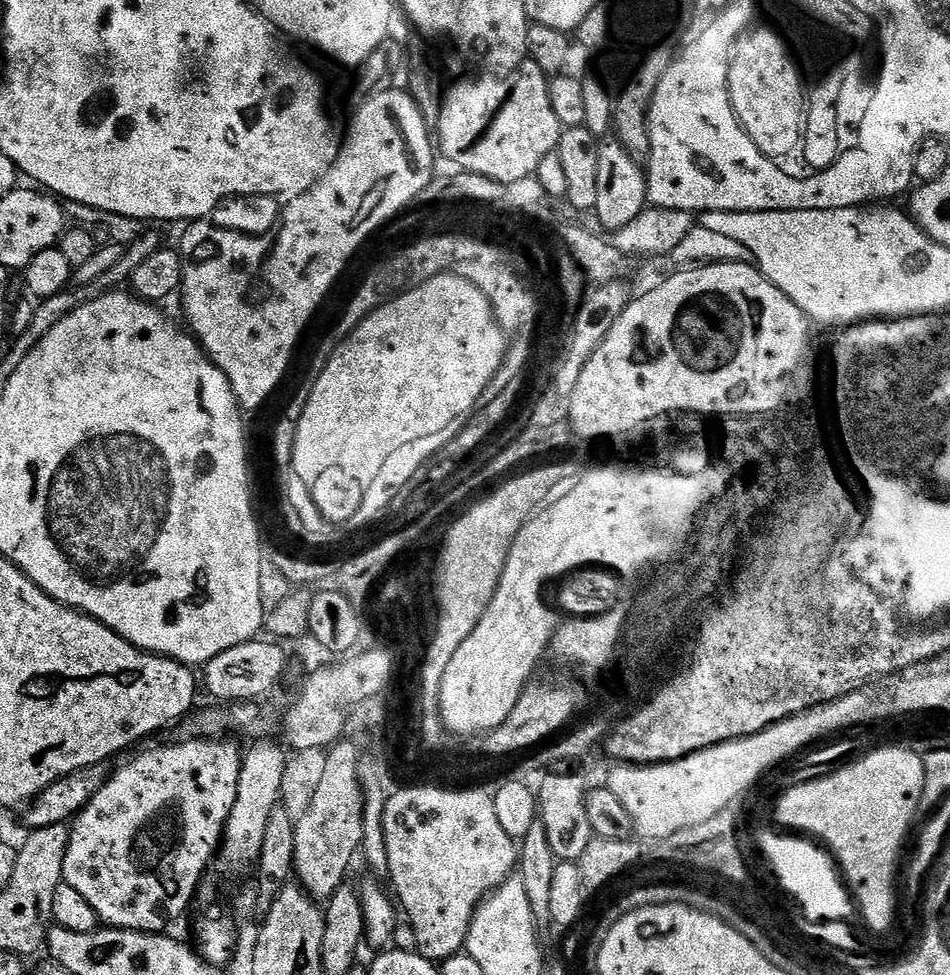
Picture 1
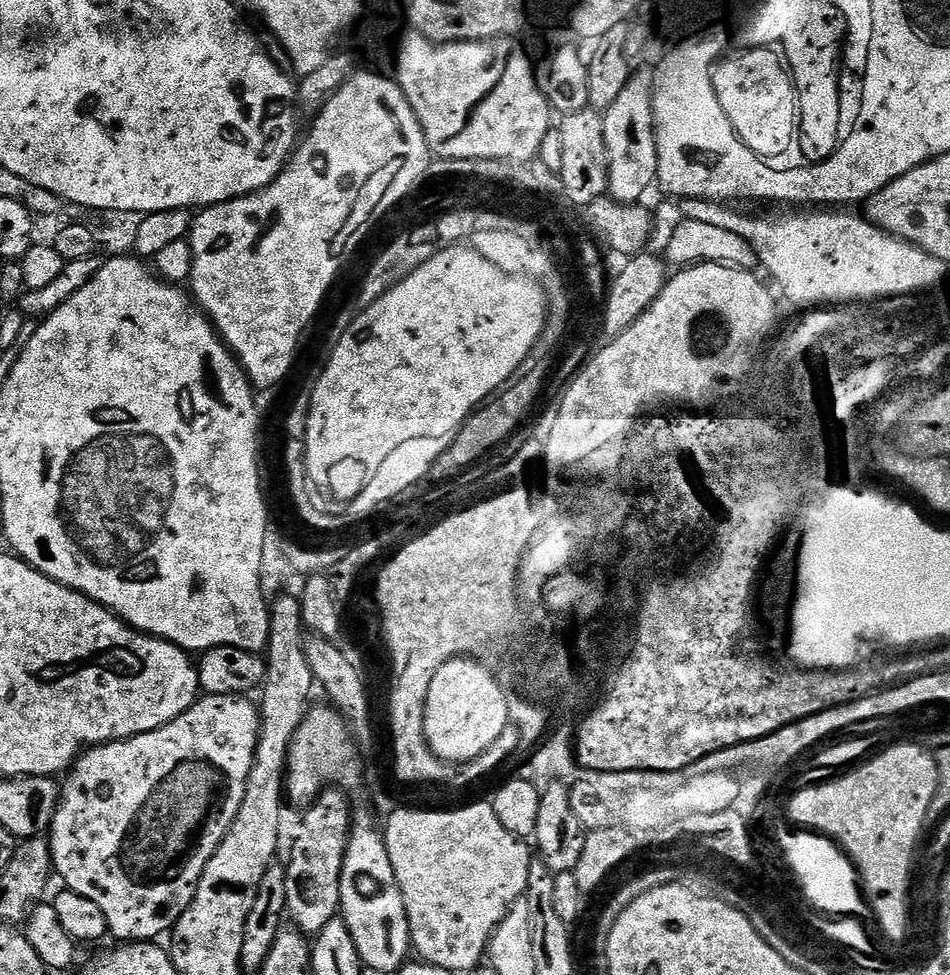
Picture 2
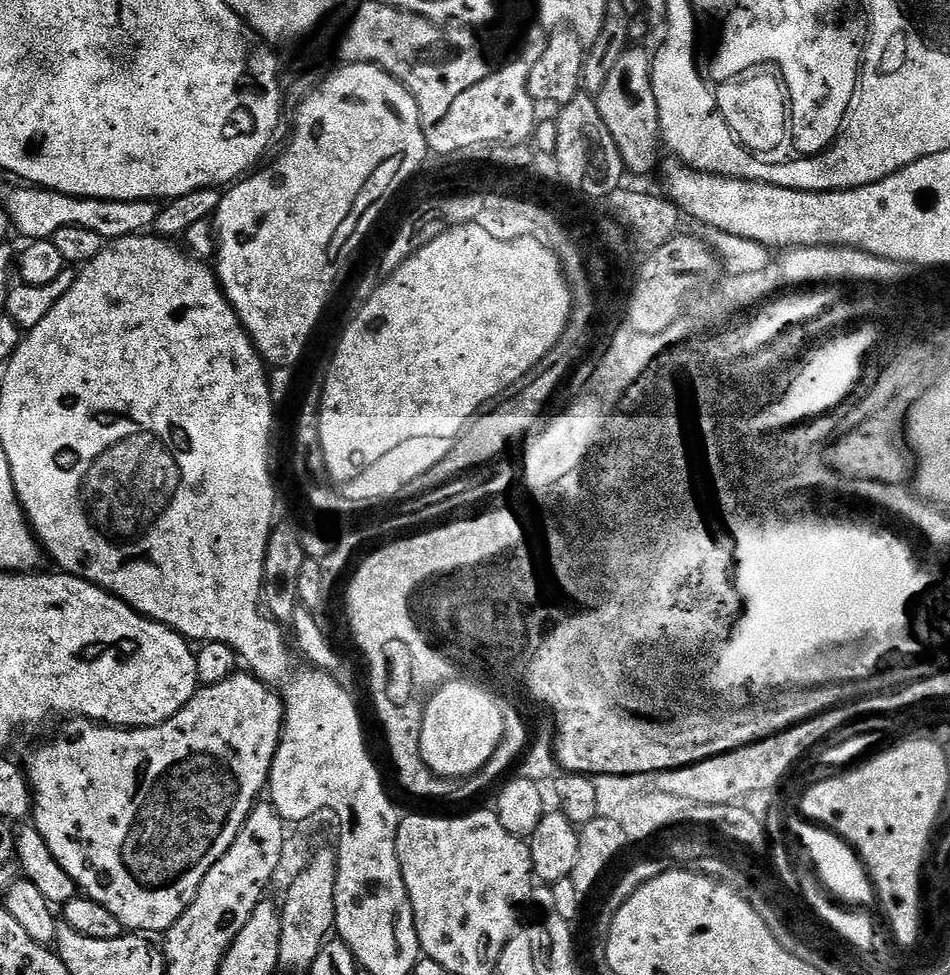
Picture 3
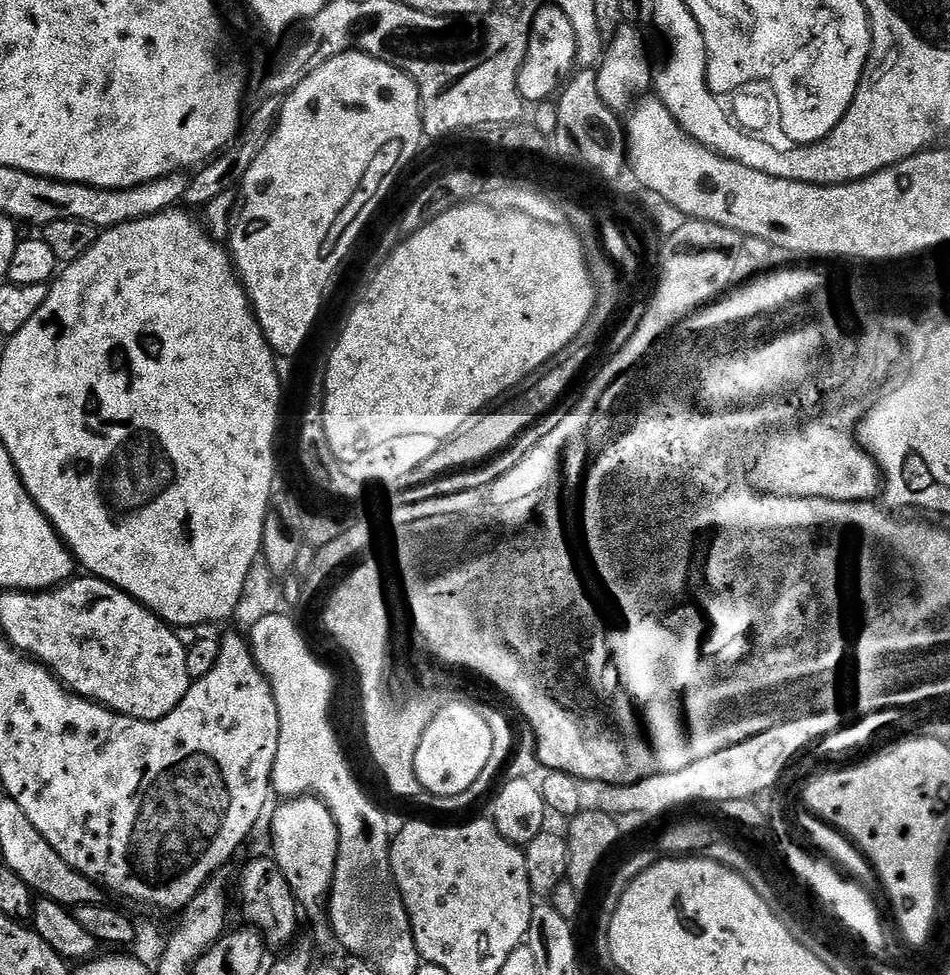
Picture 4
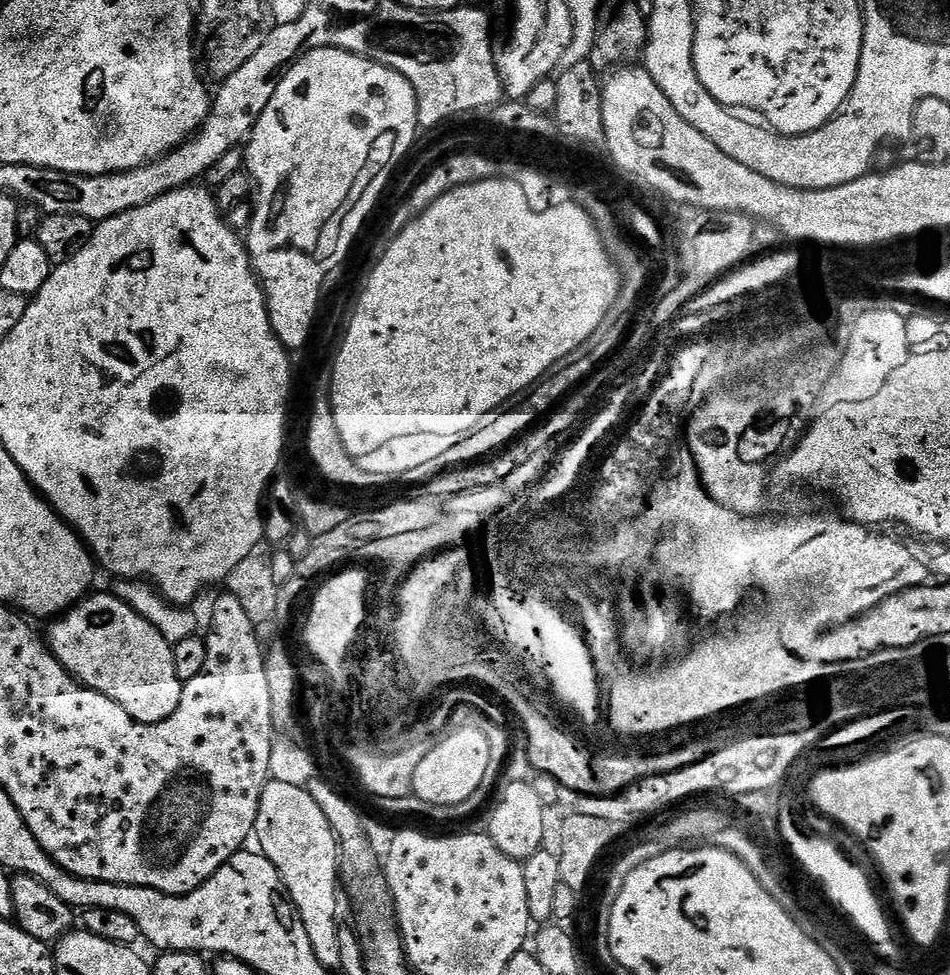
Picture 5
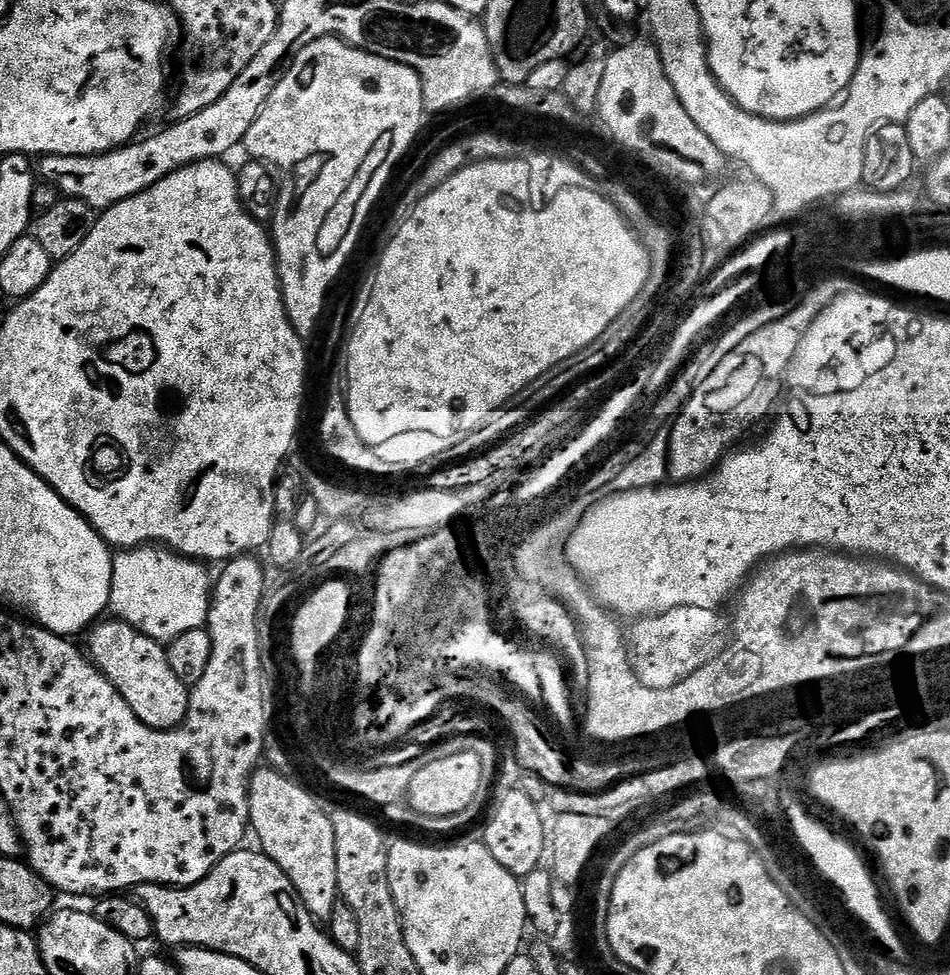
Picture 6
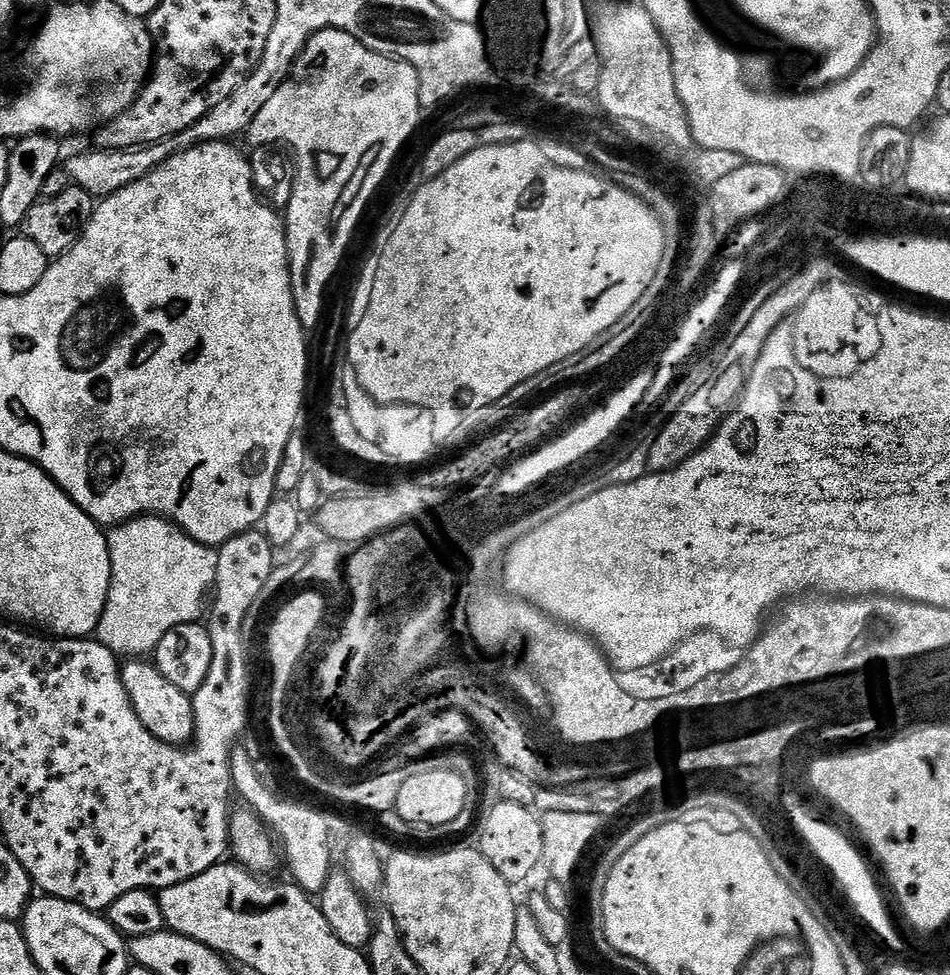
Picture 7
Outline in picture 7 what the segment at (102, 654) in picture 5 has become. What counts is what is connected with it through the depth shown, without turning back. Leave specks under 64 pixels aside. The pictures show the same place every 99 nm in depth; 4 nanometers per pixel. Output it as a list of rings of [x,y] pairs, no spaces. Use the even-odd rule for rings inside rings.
[[[144,658],[129,659],[120,669],[120,680],[142,726],[146,726],[146,730],[150,730],[154,738],[177,746],[187,745],[191,741],[196,734],[192,696],[178,690],[178,686],[166,682],[166,678],[162,678],[162,674],[156,669],[155,663]]]

